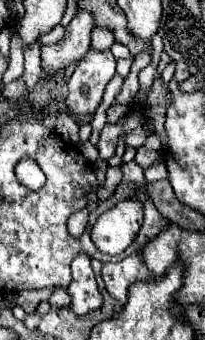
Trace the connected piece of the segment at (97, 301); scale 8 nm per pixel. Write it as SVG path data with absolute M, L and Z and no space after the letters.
M82 254L72 260L72 282L66 288L70 294L70 310L76 316L84 316L102 306L102 294L98 290L94 272L90 268L90 256Z

